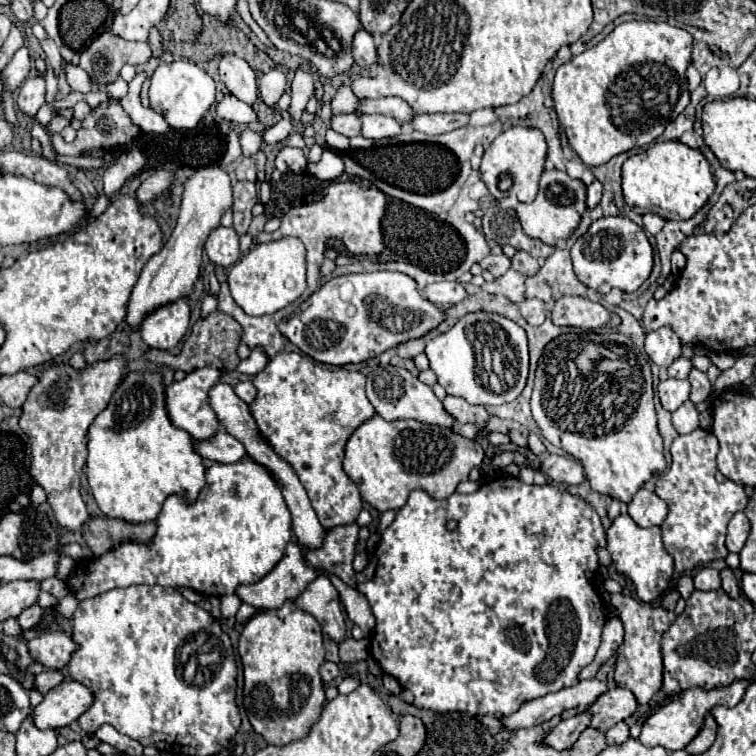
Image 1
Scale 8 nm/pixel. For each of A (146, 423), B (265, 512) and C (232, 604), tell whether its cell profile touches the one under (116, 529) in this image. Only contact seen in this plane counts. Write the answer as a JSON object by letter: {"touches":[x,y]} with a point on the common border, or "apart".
{"A":{"touches":[128,521]},"B":{"touches":[130,539]},"C":"apart"}

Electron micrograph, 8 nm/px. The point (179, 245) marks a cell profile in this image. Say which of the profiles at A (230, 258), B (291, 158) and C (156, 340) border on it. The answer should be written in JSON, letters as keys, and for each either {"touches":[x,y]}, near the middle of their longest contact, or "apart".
{"A":{"touches":[208,235]},"B":"apart","C":{"touches":[159,307]}}

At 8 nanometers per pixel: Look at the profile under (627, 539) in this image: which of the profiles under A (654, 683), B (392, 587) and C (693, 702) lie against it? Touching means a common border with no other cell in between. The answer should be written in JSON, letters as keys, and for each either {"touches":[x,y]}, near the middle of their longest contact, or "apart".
{"A":{"touches":[644,601]},"B":{"touches":[604,538]},"C":"apart"}

